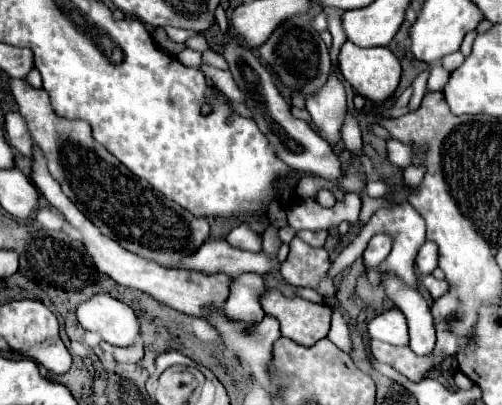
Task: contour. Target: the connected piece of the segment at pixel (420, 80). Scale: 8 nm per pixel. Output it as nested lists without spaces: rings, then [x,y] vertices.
[[[425,70],[425,72],[421,72],[421,74],[413,80],[413,90],[415,90],[415,92],[413,92],[411,100],[409,100],[409,108],[411,108],[411,112],[419,108],[423,96],[425,96],[425,86],[427,86],[427,78],[429,78],[429,74],[431,74],[431,70]]]

